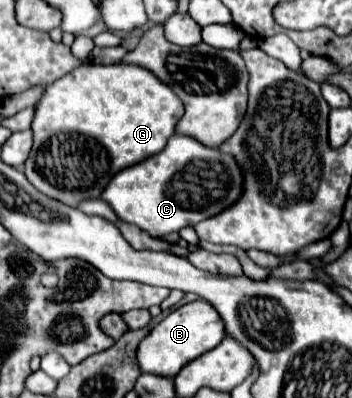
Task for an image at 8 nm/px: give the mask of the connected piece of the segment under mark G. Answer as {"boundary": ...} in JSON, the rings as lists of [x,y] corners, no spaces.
{"boundary":[[[87,63],[51,83],[41,95],[33,117],[33,147],[23,165],[23,173],[29,183],[43,195],[57,199],[69,207],[77,207],[81,201],[99,199],[113,175],[121,169],[141,163],[143,159],[157,155],[167,145],[167,139],[175,131],[175,123],[183,115],[181,99],[153,73],[137,65],[97,65]]]}

